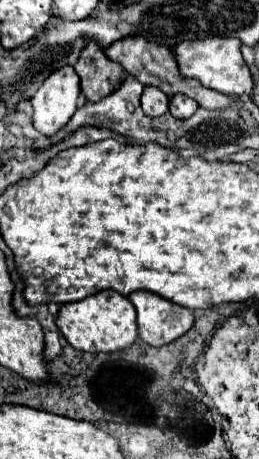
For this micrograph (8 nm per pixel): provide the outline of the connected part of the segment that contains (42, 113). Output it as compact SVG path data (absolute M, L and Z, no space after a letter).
M66 65L62 69L56 69L32 97L32 123L36 131L52 137L64 129L78 107L78 97L80 79L74 67Z

